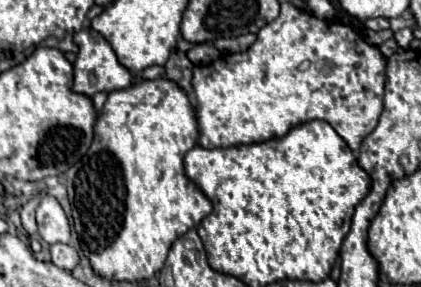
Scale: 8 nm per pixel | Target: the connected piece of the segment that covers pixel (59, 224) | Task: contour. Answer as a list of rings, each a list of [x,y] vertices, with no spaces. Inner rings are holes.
[[[44,196],[38,210],[36,210],[36,222],[38,222],[38,232],[48,244],[56,242],[70,242],[70,224],[68,218],[58,204],[54,196]]]

